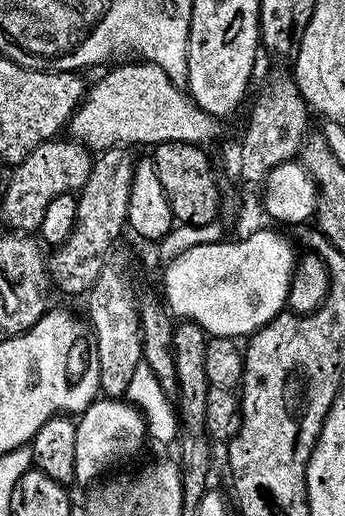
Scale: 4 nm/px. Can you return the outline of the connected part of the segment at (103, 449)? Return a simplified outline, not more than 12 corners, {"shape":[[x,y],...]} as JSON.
{"shape":[[97,398],[79,412],[77,484],[95,484],[146,442],[132,403]]}

